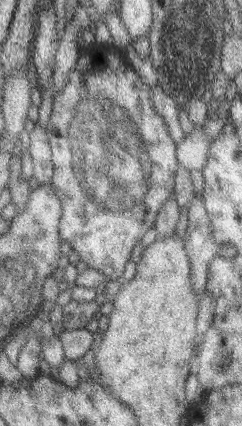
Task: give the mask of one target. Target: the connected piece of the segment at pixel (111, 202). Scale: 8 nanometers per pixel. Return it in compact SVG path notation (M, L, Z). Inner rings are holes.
M97 45L97 51L80 52L76 65L69 71L65 86L61 90L53 94L51 112L47 124L45 125L45 133L47 133L47 143L49 145L50 161L52 163L52 177L49 185L55 191L56 199L60 202L60 219L58 220L58 237L63 243L67 243L69 248L79 256L79 260L92 270L98 271L108 280L120 280L123 268L130 263L130 252L133 246L140 241L140 238L154 226L154 220L161 205L173 193L174 174L177 167L175 158L175 142L167 133L167 127L163 123L163 119L157 115L157 111L153 111L151 107L150 96L147 96L148 85L143 82L135 72L131 71L131 66L125 63L125 59L121 57L121 53L117 51L109 51L109 47L105 45Z

